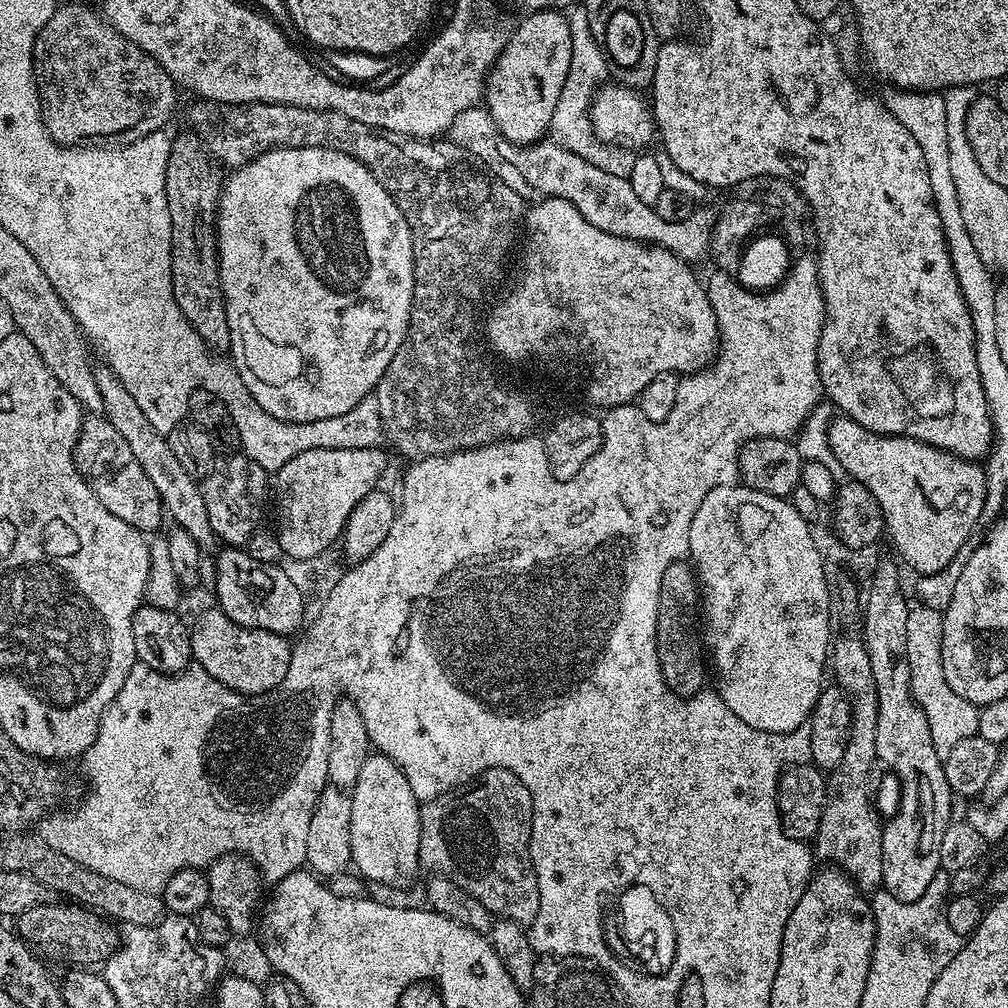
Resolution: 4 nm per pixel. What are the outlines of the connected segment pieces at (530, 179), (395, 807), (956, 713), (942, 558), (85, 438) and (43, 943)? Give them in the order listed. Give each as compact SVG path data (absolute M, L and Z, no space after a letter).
M484 106L462 110L462 114L458 114L448 127L446 136L451 143L465 148L473 160L483 165L497 180L510 186L510 190L518 193L525 202L562 198L574 205L590 226L598 226L598 230L606 230L606 234L665 248L685 262L709 255L712 231L718 219L717 209L700 206L684 222L666 222L658 218L653 205L641 202L635 196L626 176L610 174L548 138L535 144L510 142L502 130L498 130L494 118Z
M383 754L369 755L366 766L362 766L361 772L358 774L358 782L350 789L352 805L350 806L350 846L352 847L352 864L355 871L364 878L365 881L373 884L389 884L392 888L404 888L416 876L416 871L421 871L420 862L420 806L421 801L416 799L414 790L410 790L410 782L406 782L406 774L402 774L402 770L389 756Z
M935 607L928 612L916 612L916 691L912 696L918 706L926 714L930 722L930 738L934 738L934 746L943 758L962 738L977 735L980 726L980 713L977 705L966 702L950 686L944 677L940 651L942 650L943 615Z
M843 414L837 415L829 425L828 440L831 459L840 463L839 471L844 471L845 477L857 480L870 490L870 494L874 494L884 515L887 539L892 539L897 554L914 571L932 576L942 571L960 551L965 551L964 543L980 524L986 498L984 468L977 461L956 456L909 436L879 436Z
M92 414L81 423L80 437L76 440L72 457L76 459L76 468L98 502L102 502L102 506L106 506L106 510L110 510L114 518L122 518L122 522L145 534L161 527L159 524L166 520L166 513L158 490L154 490L154 482L146 478L146 470L138 466L138 458L134 458L126 438L118 434L107 416Z
M52 903L34 906L14 920L16 935L41 957L49 961L69 960L72 966L100 966L116 953L122 943L122 936L119 931L116 933L117 925L111 919L77 903Z

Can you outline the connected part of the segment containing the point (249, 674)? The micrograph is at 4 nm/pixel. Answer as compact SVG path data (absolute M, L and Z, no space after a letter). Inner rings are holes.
M211 607L190 624L192 659L199 668L206 670L210 678L222 682L222 686L241 692L243 696L260 696L266 691L266 686L286 678L293 650L289 637L226 622L219 607Z

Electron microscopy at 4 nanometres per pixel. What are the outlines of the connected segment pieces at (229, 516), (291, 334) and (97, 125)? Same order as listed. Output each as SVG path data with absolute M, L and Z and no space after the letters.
M232 454L229 460L215 465L212 471L202 480L202 491L206 502L206 514L210 514L210 526L213 528L217 541L228 546L247 545L252 533L261 527L260 519L264 516L264 499L270 496L270 476L258 462L243 454Z
M271 148L270 151L263 152L261 156L254 158L249 164L244 164L235 169L229 176L232 177L229 180L227 177L223 181L220 208L216 212L216 247L220 250L220 285L226 306L230 359L235 364L242 382L246 382L246 390L250 390L254 402L258 402L258 406L262 406L262 410L266 410L266 414L270 414L282 422L290 422L295 425L322 422L322 418L338 418L338 414L346 414L350 410L354 410L354 406L358 406L358 402L362 402L364 398L375 393L376 384L382 378L386 366L390 366L394 354L400 349L405 336L408 334L408 319L410 318L412 295L414 294L414 250L412 249L410 226L406 222L402 210L398 210L394 198L390 198L390 194L378 182L378 178L374 178L374 174L370 174L370 170L366 170L366 166L362 166L362 162L358 162L338 150L330 150L329 148Z
M61 3L56 9L56 13L38 30L36 41L32 47L32 69L36 75L36 89L40 95L40 117L44 120L46 130L54 143L61 146L119 146L122 144L133 144L138 142L138 138L146 138L146 134L154 134L165 127L164 123L172 116L172 111L176 108L176 92L178 85L176 81L166 74L166 70L146 50L134 46L123 34L109 24L107 19L99 11L87 8L84 4L64 4Z

